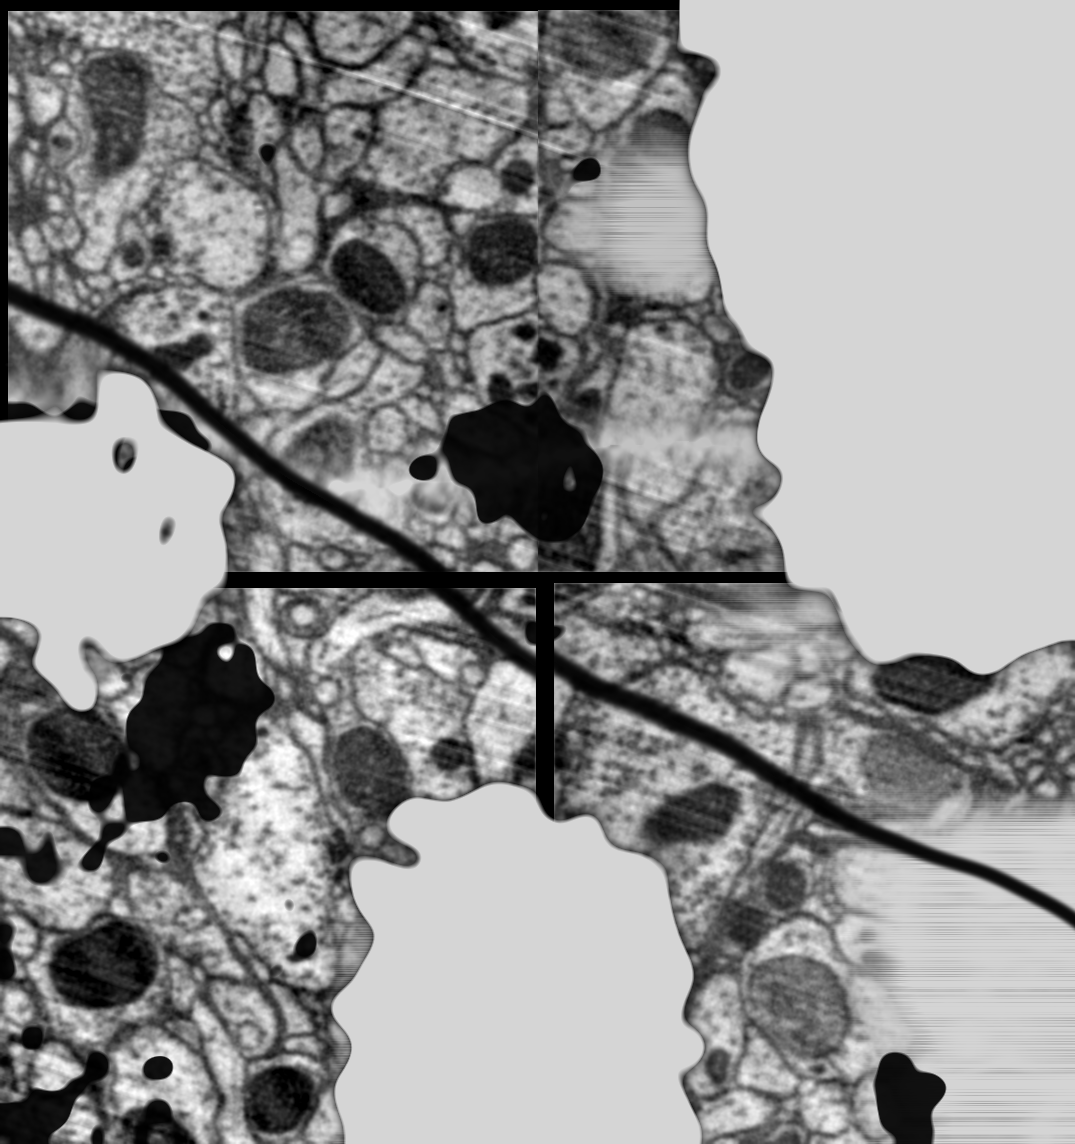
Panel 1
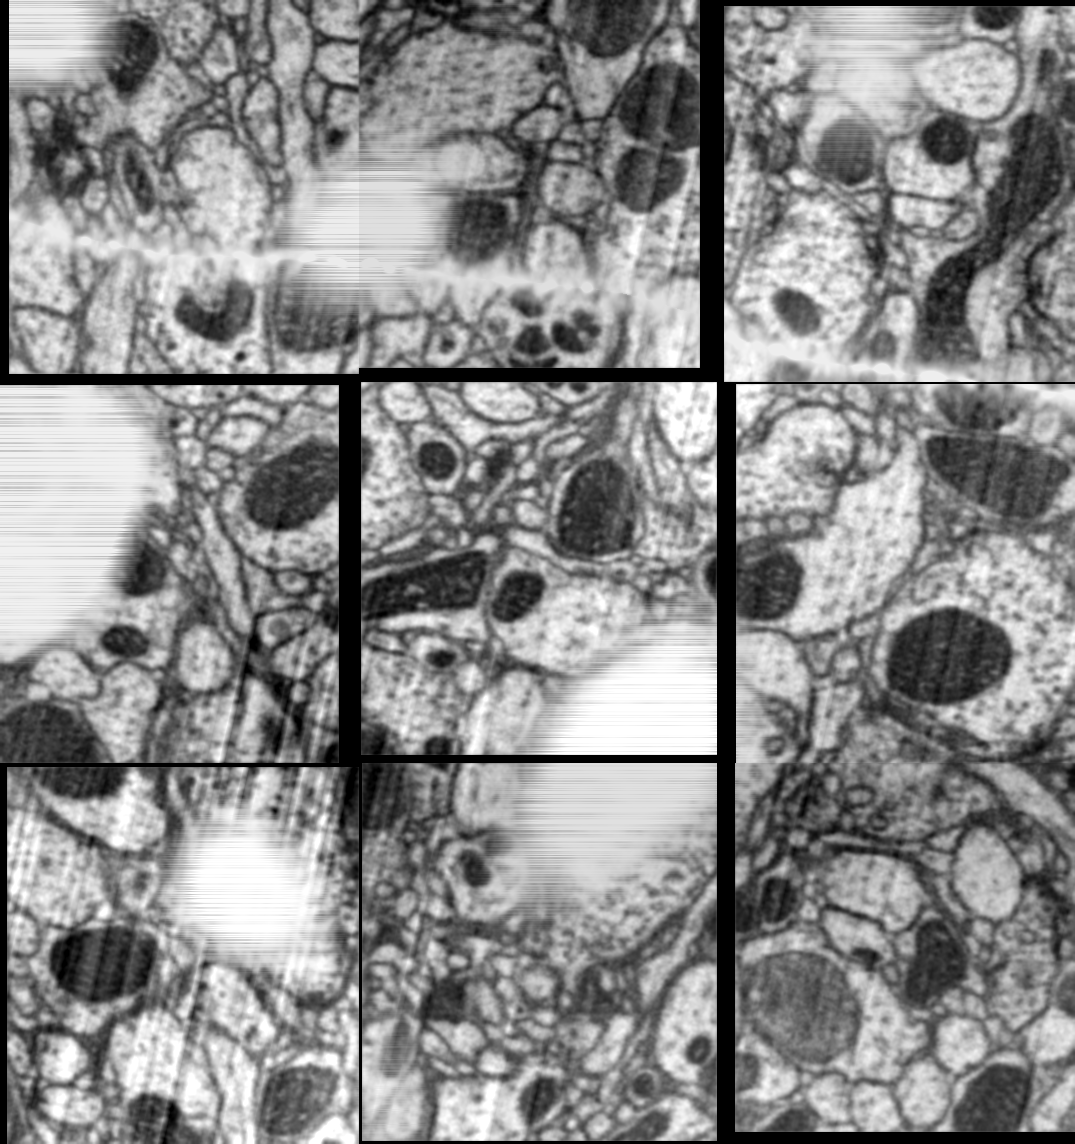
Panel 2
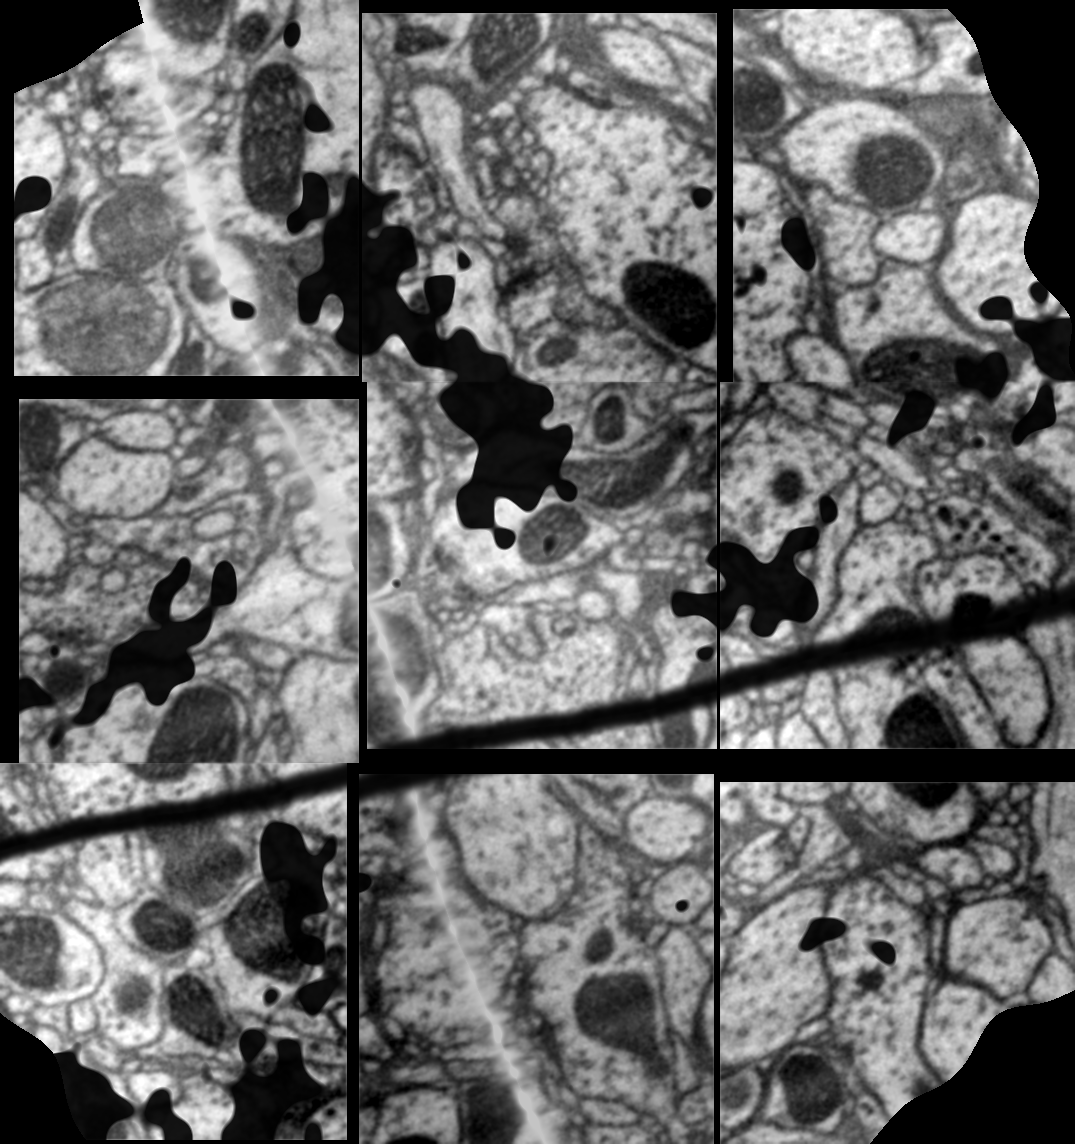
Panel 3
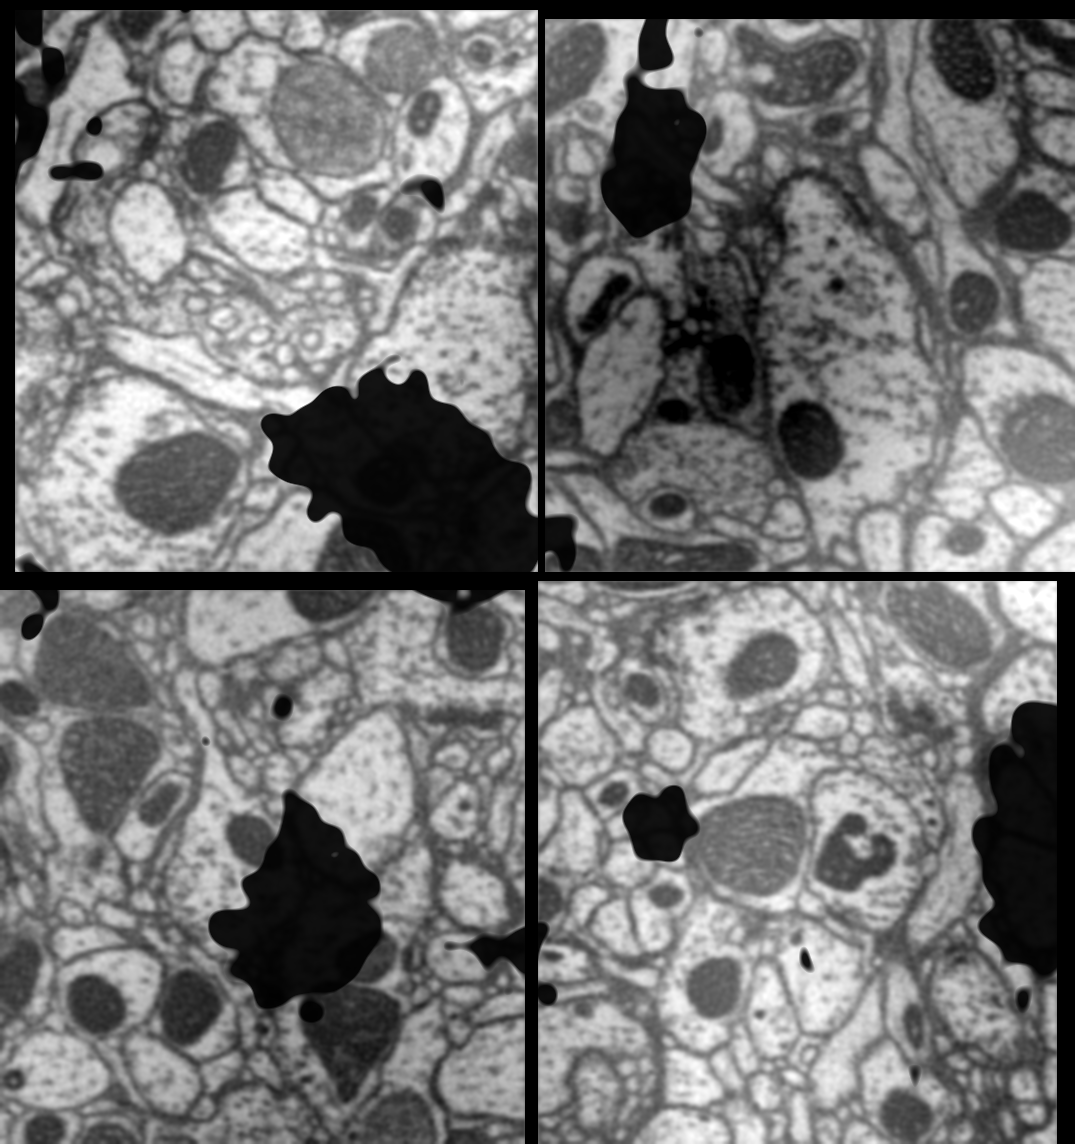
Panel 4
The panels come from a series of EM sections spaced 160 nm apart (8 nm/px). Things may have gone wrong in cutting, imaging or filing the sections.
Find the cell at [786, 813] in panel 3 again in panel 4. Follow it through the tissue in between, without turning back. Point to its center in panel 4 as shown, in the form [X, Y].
[582, 902]

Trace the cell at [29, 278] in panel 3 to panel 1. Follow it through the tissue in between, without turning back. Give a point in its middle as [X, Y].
[829, 1112]

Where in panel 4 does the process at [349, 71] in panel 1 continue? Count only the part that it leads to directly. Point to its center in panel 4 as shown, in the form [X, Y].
[686, 1079]

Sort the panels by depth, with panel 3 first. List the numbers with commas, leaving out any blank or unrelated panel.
3, 4, 2, 1

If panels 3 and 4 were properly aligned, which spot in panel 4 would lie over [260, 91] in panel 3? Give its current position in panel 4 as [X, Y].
[568, 41]

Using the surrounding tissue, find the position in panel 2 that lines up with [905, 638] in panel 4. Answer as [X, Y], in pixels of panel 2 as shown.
[144, 533]

